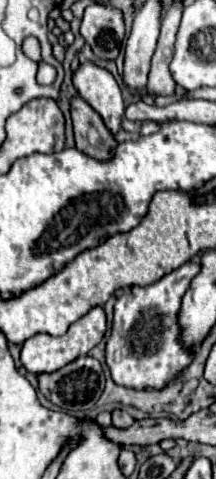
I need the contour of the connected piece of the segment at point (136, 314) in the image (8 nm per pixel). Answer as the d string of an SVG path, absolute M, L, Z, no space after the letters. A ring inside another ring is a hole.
M188 262L150 286L128 288L116 300L112 334L106 342L106 364L118 386L134 390L162 390L192 364L198 348L194 348L194 352L186 352L186 348L178 344L178 304L182 300L182 292L186 292L198 270L198 264Z

